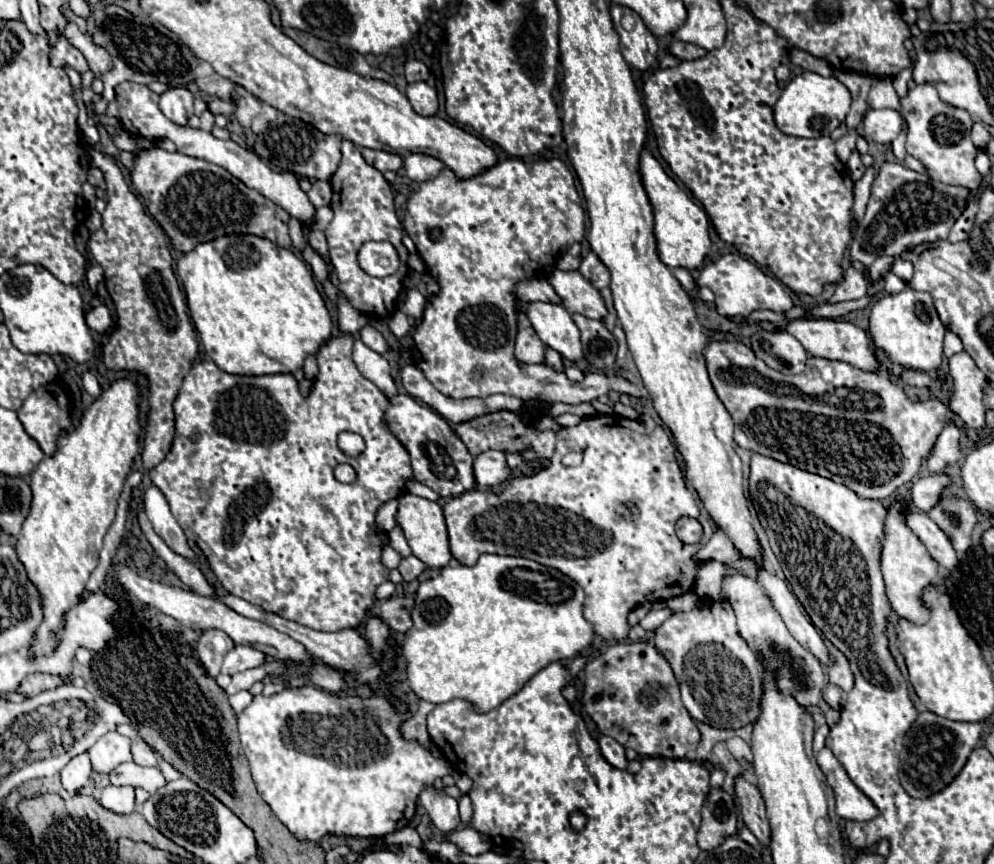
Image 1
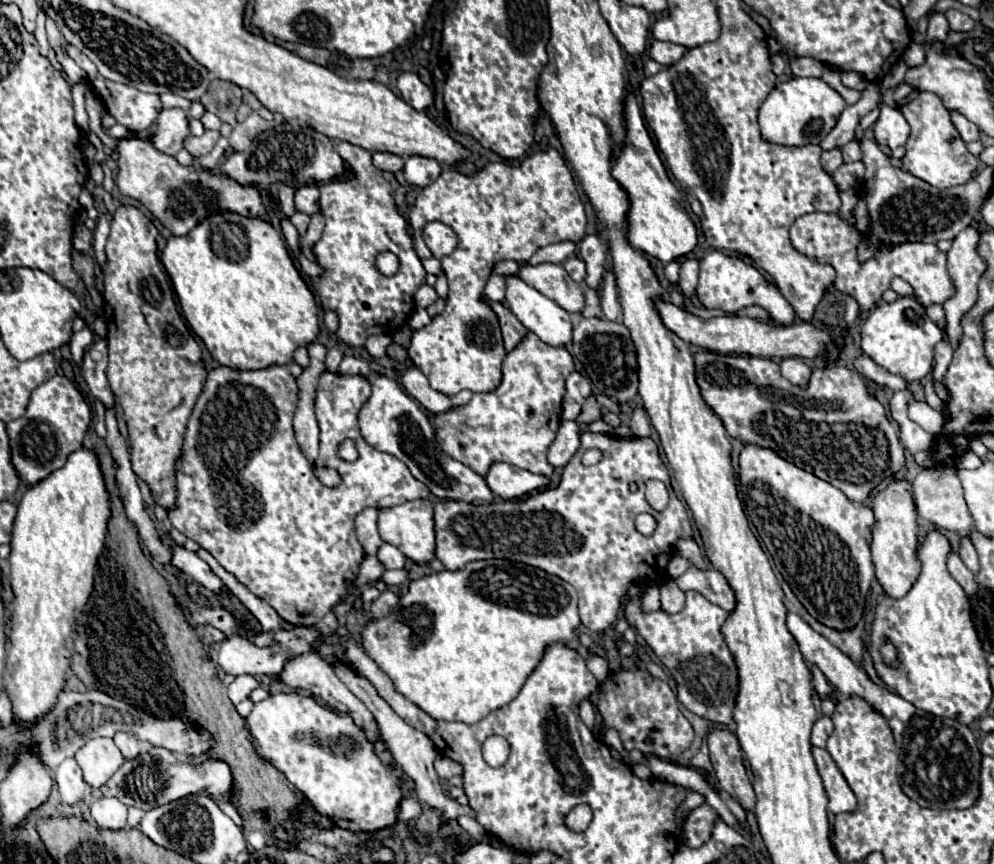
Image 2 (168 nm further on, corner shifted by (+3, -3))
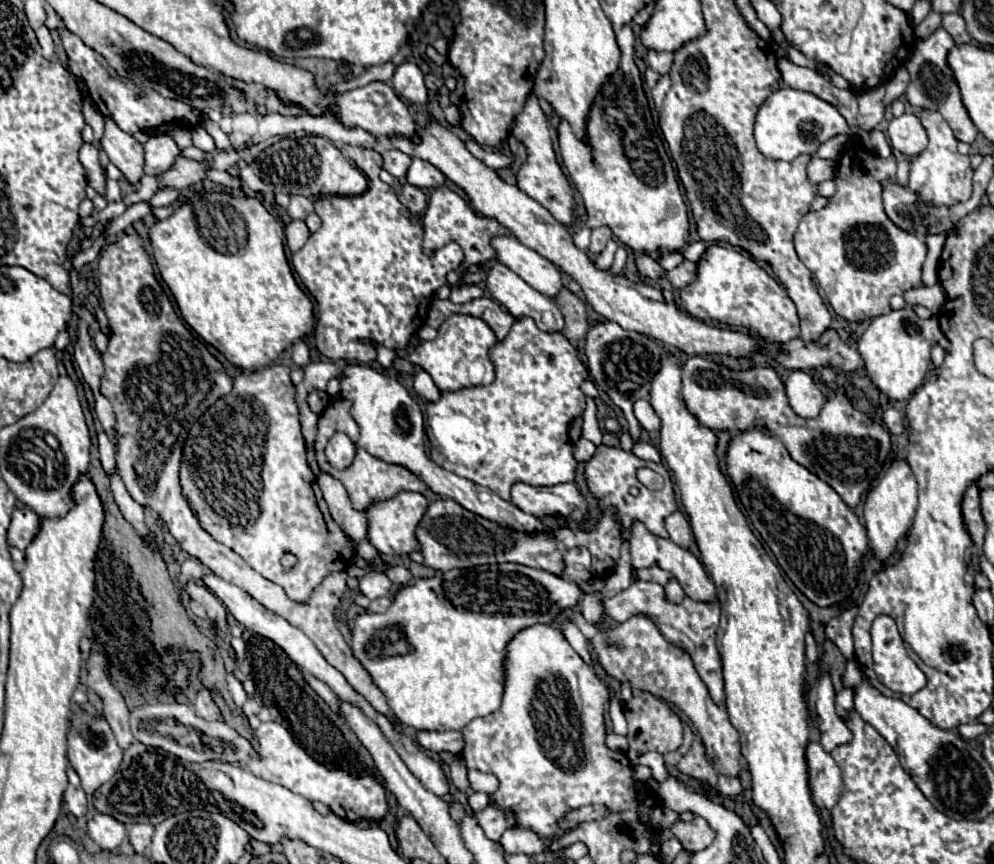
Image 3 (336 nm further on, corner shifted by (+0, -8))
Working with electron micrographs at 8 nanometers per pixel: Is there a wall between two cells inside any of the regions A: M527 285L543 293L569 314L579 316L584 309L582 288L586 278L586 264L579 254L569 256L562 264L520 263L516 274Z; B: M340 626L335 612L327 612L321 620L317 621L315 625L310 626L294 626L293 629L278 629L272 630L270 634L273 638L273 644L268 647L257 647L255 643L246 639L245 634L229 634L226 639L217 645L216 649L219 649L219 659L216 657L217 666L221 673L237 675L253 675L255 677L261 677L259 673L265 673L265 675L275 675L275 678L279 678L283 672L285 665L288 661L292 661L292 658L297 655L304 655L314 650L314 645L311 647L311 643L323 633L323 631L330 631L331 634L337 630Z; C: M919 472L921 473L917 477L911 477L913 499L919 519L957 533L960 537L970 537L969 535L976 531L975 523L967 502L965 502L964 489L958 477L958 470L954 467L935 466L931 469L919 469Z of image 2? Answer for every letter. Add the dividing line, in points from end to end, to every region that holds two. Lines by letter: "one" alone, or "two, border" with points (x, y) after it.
A: two, border (562, 263), (564, 270), (577, 283), (582, 285)
B: one
C: one

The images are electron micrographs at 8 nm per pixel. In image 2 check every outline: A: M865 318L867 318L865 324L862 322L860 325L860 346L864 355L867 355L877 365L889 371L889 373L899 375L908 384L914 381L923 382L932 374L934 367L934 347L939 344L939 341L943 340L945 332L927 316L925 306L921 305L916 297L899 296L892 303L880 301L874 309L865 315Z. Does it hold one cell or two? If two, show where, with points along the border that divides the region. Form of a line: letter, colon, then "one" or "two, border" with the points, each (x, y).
A: one

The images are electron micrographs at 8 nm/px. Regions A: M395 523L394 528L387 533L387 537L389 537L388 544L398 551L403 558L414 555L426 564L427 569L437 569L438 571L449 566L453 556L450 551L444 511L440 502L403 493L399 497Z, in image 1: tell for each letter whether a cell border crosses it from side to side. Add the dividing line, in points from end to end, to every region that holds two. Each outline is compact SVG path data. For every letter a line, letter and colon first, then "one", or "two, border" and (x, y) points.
A: two, border (396, 524), (401, 528), (412, 554)

